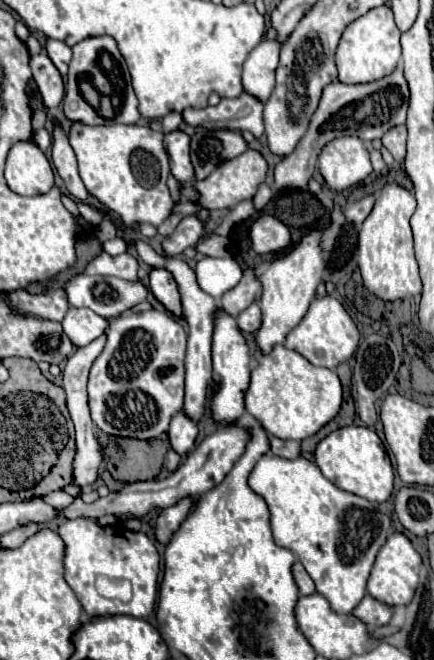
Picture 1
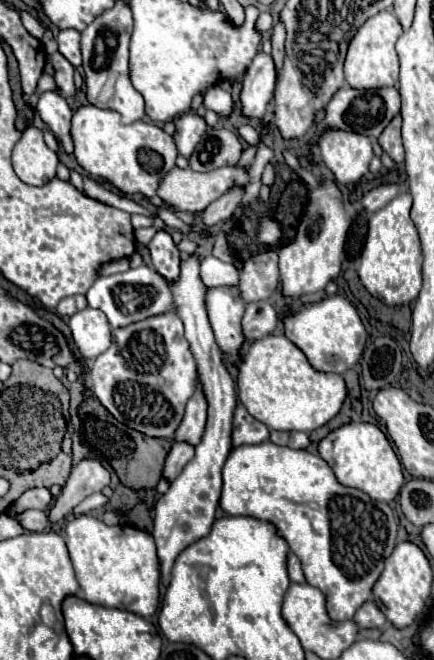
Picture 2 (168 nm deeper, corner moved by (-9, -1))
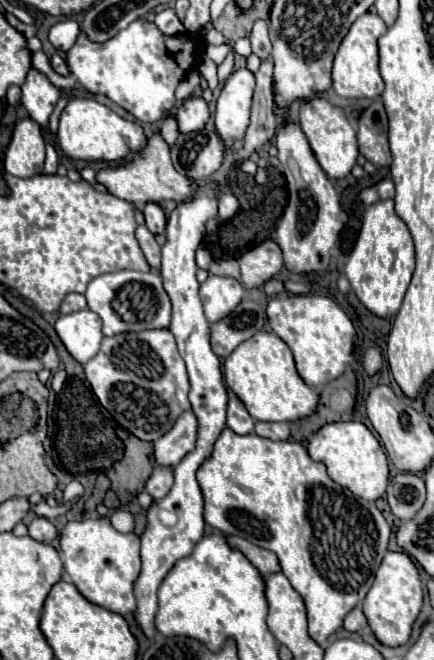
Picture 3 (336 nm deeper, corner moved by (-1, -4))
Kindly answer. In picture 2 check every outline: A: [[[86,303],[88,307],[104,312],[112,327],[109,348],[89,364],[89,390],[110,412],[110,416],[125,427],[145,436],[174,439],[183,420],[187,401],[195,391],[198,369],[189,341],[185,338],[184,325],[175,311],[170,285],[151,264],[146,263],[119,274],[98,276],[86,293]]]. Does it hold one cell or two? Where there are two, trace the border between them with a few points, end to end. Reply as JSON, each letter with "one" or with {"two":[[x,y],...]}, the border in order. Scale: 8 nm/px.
{"A":{"two":[[174,310],[149,315],[143,319],[138,319],[112,329]]}}

